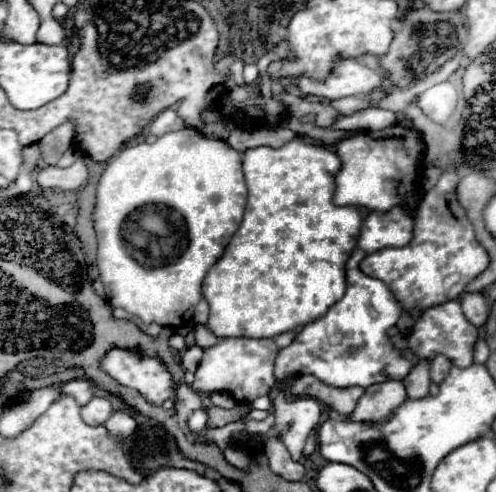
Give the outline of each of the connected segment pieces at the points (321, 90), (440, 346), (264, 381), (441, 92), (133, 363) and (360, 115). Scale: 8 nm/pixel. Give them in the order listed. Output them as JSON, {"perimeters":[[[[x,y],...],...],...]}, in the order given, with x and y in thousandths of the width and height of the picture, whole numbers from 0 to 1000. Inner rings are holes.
{"perimeters":[[[[677,118],[665,154],[653,167],[621,154],[589,154],[585,167],[605,191],[633,191],[645,199],[677,203],[714,191],[746,191],[770,175],[770,154],[734,134],[722,118]]],[[[907,610],[887,622],[871,622],[847,638],[847,646],[835,654],[835,667],[823,683],[823,711],[839,720],[847,732],[871,736],[883,720],[907,728],[915,744],[940,748],[956,736],[956,703],[964,691],[964,667],[956,667],[931,638],[927,614]]],[[[452,687],[435,703],[411,711],[411,728],[395,752],[387,789],[395,797],[464,797],[480,817],[508,817],[516,805],[540,801],[552,785],[552,732],[560,703],[548,691]]],[[[887,167],[871,179],[863,179],[859,187],[851,187],[843,195],[843,215],[851,220],[851,228],[879,252],[895,252],[907,244],[911,228],[919,224],[927,187],[915,171],[907,167]]],[[[230,703],[230,707],[222,707],[206,724],[202,752],[210,760],[218,760],[222,768],[230,768],[238,780],[274,793],[290,813],[298,813],[310,825],[323,825],[339,809],[355,809],[359,776],[351,772],[351,764],[335,748],[335,740],[327,732],[319,732],[319,728],[290,724],[282,711],[262,711],[262,707],[238,707],[238,703]]],[[[734,220],[718,224],[706,236],[681,232],[665,264],[694,264],[694,268],[762,268],[798,248],[798,232],[770,220]]]]}

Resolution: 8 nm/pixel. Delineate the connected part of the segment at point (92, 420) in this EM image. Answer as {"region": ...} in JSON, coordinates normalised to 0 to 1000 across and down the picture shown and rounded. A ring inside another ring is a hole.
{"region":[[[185,809],[169,829],[165,829],[165,854],[177,866],[202,866],[218,854],[218,813],[214,809]]]}

